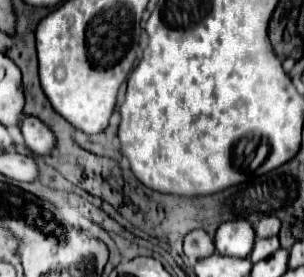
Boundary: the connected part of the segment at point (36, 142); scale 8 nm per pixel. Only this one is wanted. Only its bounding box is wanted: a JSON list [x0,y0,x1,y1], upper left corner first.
[20,116,54,156]

